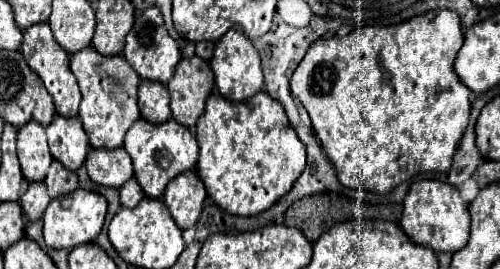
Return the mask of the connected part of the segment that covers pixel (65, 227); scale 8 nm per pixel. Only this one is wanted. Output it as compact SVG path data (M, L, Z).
M76 189L76 193L72 193L72 205L68 209L64 209L58 199L54 199L46 207L44 217L42 217L46 245L52 249L74 249L78 245L92 243L104 225L106 207L108 207L108 203L104 201L104 197L100 197L100 193L92 193L92 191L84 191L84 189Z

